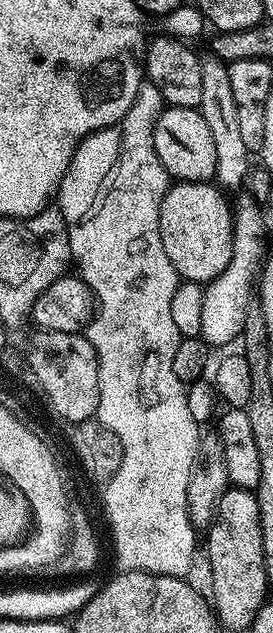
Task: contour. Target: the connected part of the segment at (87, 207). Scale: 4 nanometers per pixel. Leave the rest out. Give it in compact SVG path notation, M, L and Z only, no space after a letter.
M149 82L140 83L133 106L129 106L127 113L119 121L108 128L99 129L79 143L65 170L63 181L59 183L57 207L67 223L74 267L79 267L76 268L78 275L82 276L83 281L91 287L91 293L95 295L97 305L95 316L85 329L86 338L93 346L95 357L99 363L99 405L95 407L95 416L99 423L104 424L109 430L113 430L113 434L117 434L123 451L121 466L117 470L117 474L113 474L113 478L106 481L104 488L107 489L103 492L103 508L107 511L107 520L111 523L111 536L115 539L115 560L120 564L118 567L124 572L152 572L162 576L183 578L188 575L186 572L190 570L191 563L195 560L197 529L191 523L191 518L187 513L187 487L189 486L191 467L195 465L197 458L201 426L195 421L193 413L187 405L187 388L177 378L177 374L173 374L173 354L177 354L177 346L181 337L173 322L171 302L173 302L173 290L177 290L181 278L173 270L173 262L169 262L169 254L165 254L165 246L161 246L159 211L169 187L169 177L165 166L161 166L161 158L157 158L157 150L153 146L153 130L164 107L161 90L157 90L157 86L153 86Z

